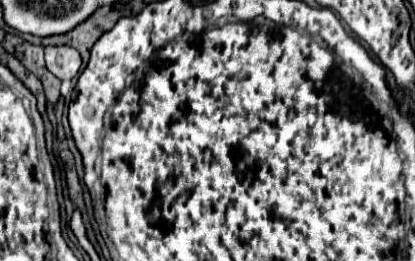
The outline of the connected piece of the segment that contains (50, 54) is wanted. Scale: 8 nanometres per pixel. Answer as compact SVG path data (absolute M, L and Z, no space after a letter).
M69 45L45 47L45 63L55 77L73 79L81 69L81 55L77 49L69 49Z

